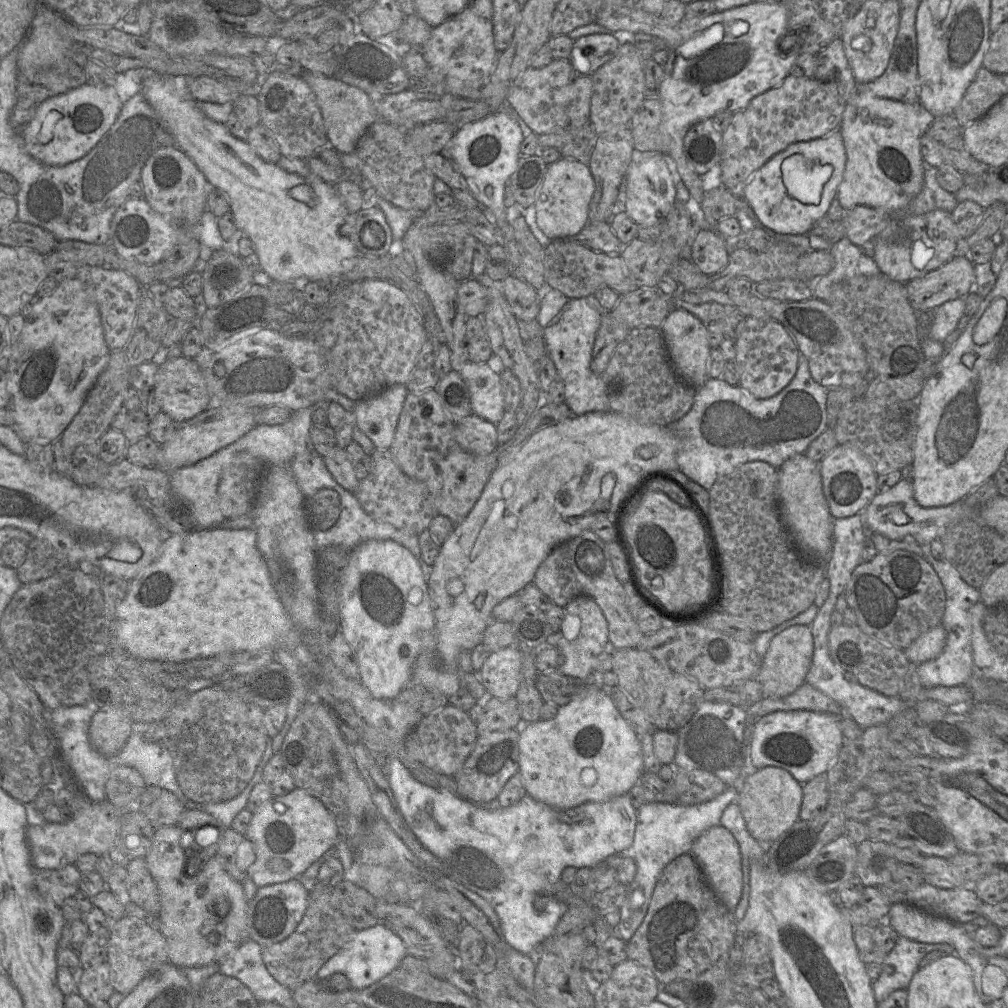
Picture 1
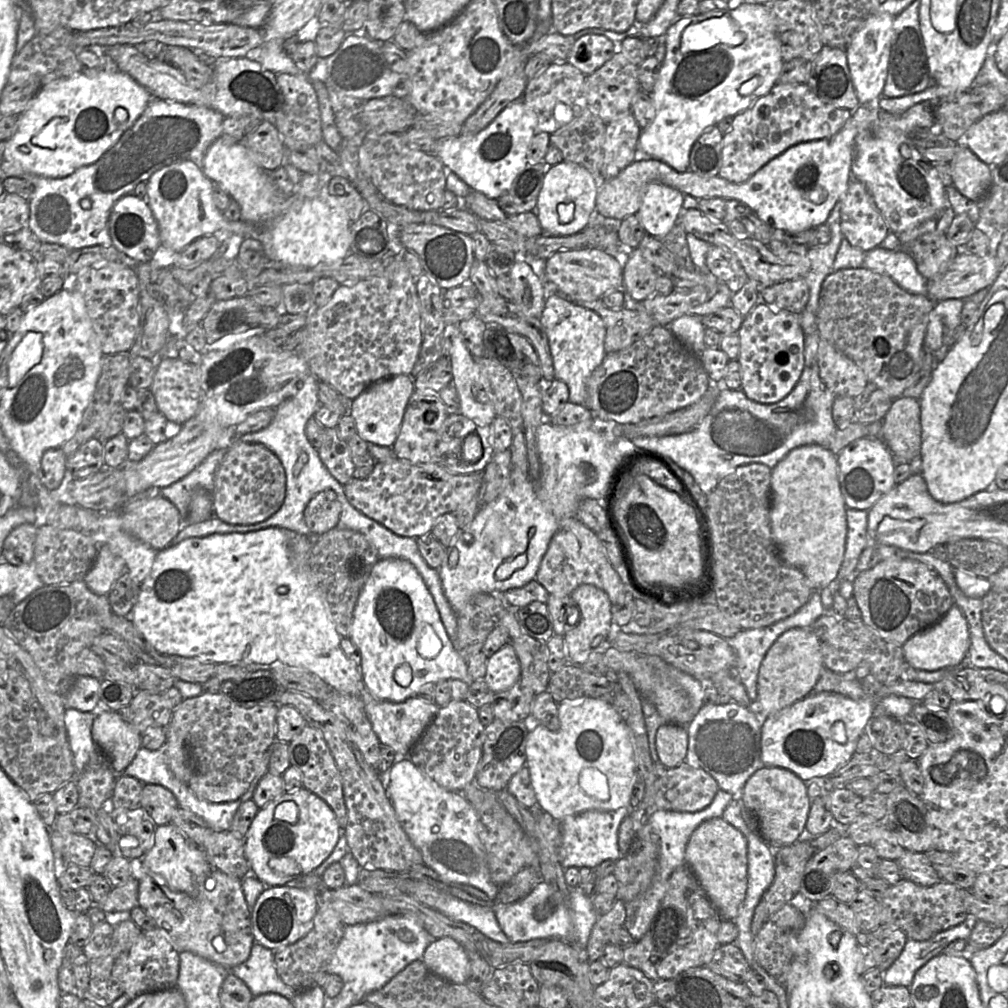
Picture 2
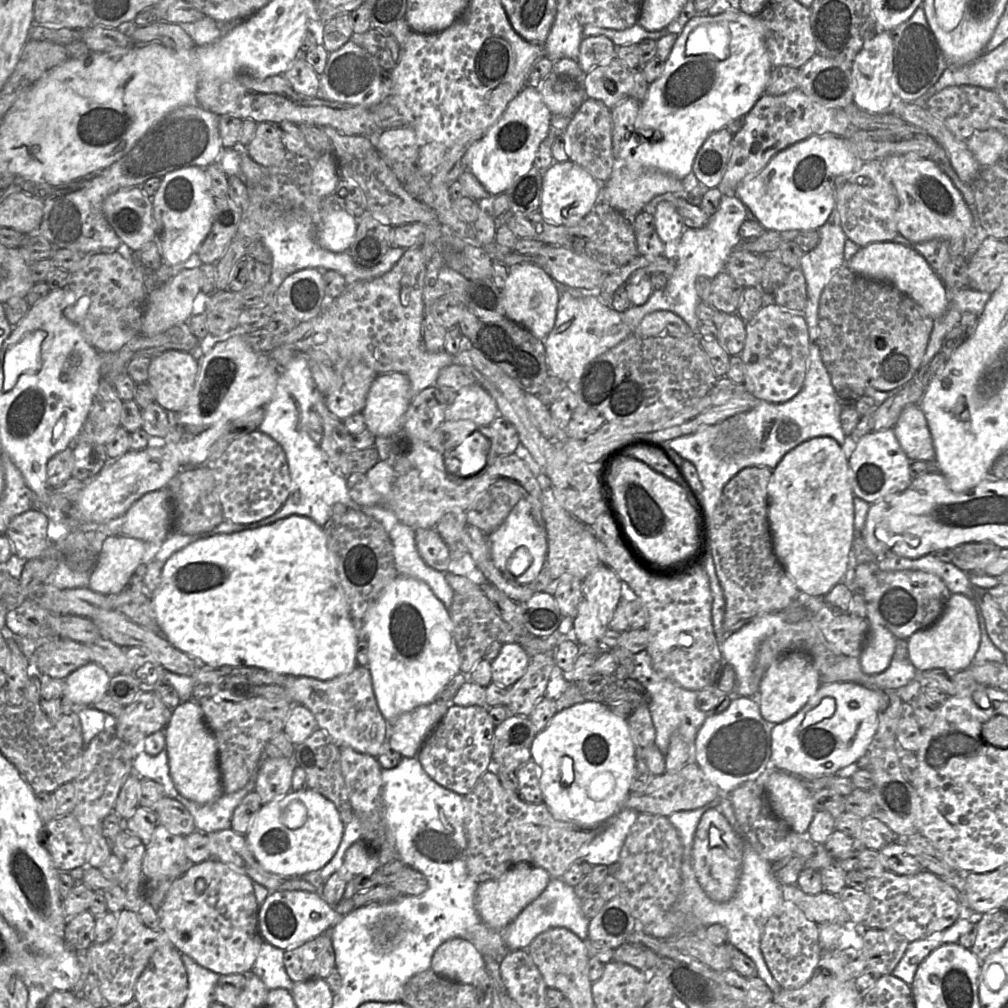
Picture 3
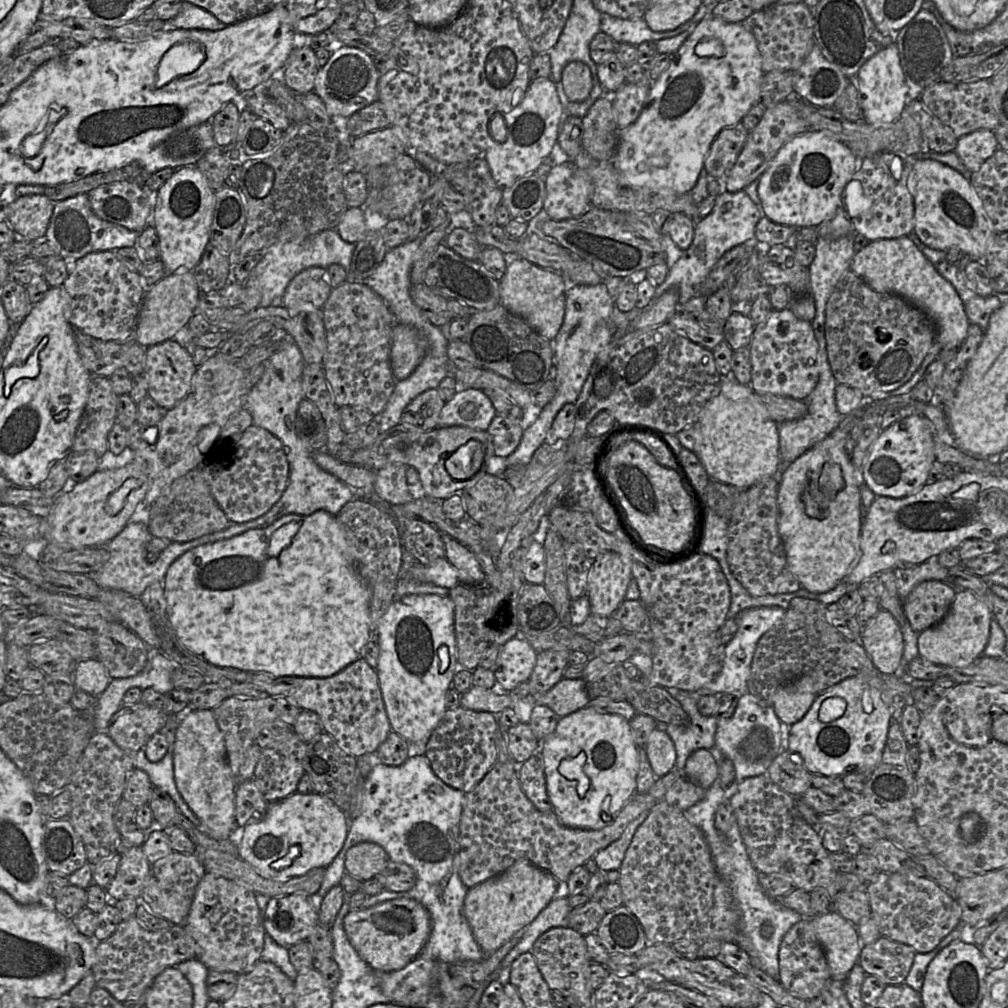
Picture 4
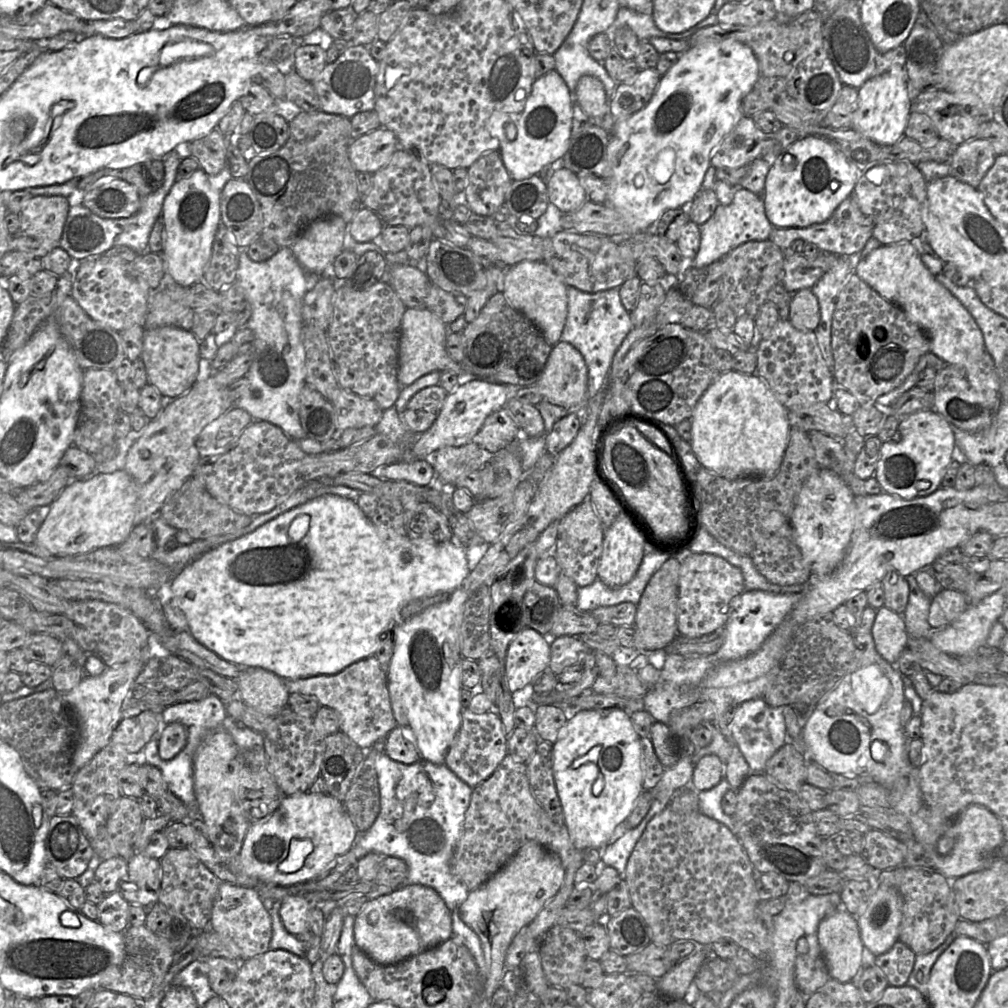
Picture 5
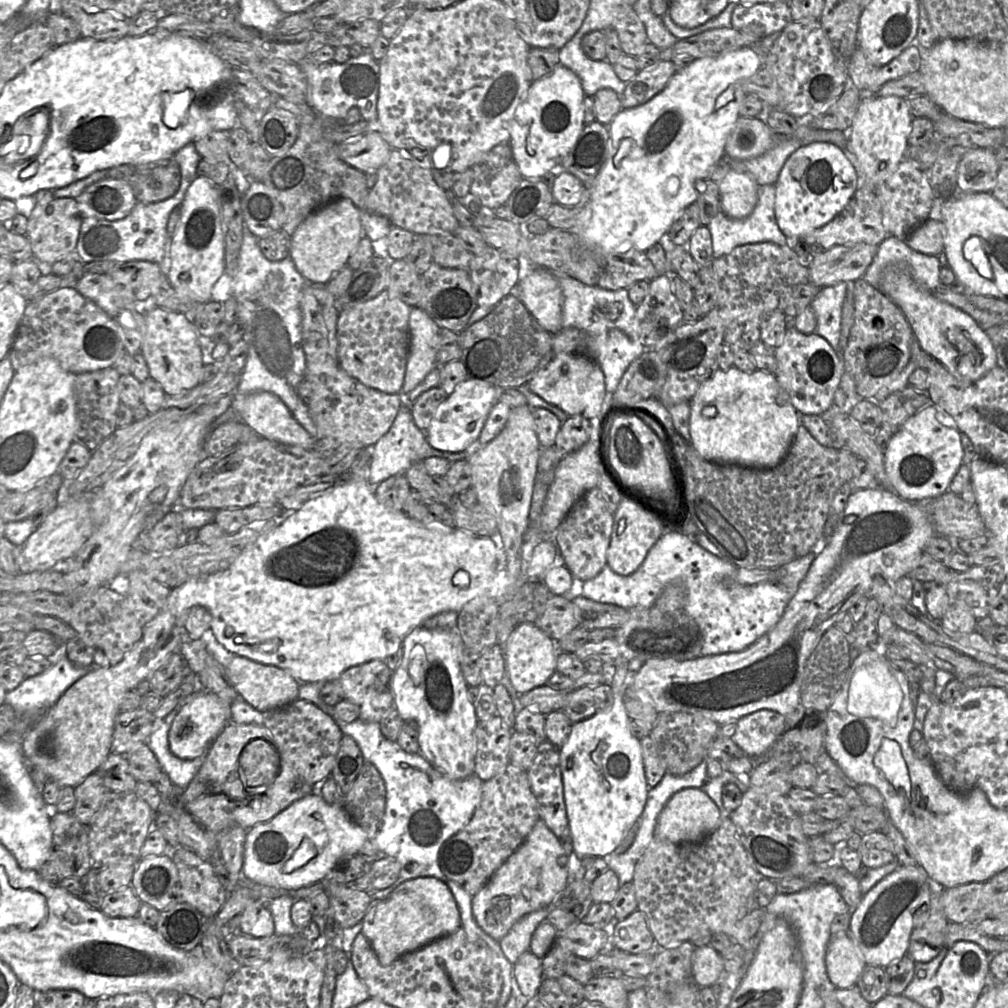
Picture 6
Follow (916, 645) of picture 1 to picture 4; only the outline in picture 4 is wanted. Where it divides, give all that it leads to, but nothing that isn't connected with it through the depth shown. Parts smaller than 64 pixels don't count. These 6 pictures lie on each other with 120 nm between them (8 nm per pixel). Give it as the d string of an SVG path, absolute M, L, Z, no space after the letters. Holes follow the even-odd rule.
M957 590L944 619L919 633L919 655L937 665L965 667L982 656L989 639L992 620L993 613L983 598L970 590Z

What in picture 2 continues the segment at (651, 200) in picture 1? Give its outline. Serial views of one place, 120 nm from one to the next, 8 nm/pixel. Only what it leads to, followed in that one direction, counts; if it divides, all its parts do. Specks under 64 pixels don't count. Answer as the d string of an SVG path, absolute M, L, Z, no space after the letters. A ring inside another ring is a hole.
M651 182L643 195L638 216L646 233L654 237L662 237L668 234L676 223L680 223L683 208L684 194L678 189L672 188L660 182Z

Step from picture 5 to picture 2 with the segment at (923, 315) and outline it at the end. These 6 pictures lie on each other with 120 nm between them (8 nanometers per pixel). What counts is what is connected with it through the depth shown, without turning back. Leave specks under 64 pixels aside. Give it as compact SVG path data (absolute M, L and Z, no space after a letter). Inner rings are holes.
M875 247L865 252L863 268L889 276L908 292L927 295L928 280L919 273L914 259L903 249Z

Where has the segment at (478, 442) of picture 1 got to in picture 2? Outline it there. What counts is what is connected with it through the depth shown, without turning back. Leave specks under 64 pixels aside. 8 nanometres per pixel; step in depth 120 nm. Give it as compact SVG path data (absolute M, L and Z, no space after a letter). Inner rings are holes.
M451 414L439 430L434 464L454 475L482 473L490 462L492 453L495 453L495 450L489 425L481 426L462 414ZM470 433L477 433L483 444L483 456L475 463L467 463L461 457L462 443Z

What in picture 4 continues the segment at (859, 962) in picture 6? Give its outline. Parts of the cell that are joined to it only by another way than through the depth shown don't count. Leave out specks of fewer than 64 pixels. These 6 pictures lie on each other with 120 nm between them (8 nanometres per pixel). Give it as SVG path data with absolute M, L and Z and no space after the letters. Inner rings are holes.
M833 909L816 915L811 920L824 950L831 977L837 981L846 980L864 946L857 927Z

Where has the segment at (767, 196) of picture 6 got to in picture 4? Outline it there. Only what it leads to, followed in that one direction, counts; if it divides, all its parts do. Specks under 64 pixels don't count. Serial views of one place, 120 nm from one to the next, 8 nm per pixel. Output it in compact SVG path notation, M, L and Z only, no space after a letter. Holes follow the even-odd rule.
M745 190L723 192L716 196L711 213L695 220L695 233L690 247L683 251L678 261L669 269L665 281L656 287L653 300L670 289L679 292L679 305L698 294L698 287L706 279L713 266L732 248L755 238L755 228L762 217L762 210Z

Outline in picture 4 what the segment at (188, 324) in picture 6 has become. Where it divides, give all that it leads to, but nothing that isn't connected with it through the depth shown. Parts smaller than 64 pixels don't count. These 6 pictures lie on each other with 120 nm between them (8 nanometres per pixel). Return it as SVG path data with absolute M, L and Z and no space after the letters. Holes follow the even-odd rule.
M169 339L147 347L143 374L148 383L148 395L159 406L165 409L173 408L189 393L197 368L193 354L177 339Z

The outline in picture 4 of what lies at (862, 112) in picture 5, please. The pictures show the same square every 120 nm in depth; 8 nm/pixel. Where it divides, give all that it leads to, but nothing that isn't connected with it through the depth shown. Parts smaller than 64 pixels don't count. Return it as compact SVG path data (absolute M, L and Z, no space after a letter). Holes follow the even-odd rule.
M893 42L868 59L853 79L859 92L859 104L864 120L870 125L896 121L907 105L908 86L900 62L898 48Z

